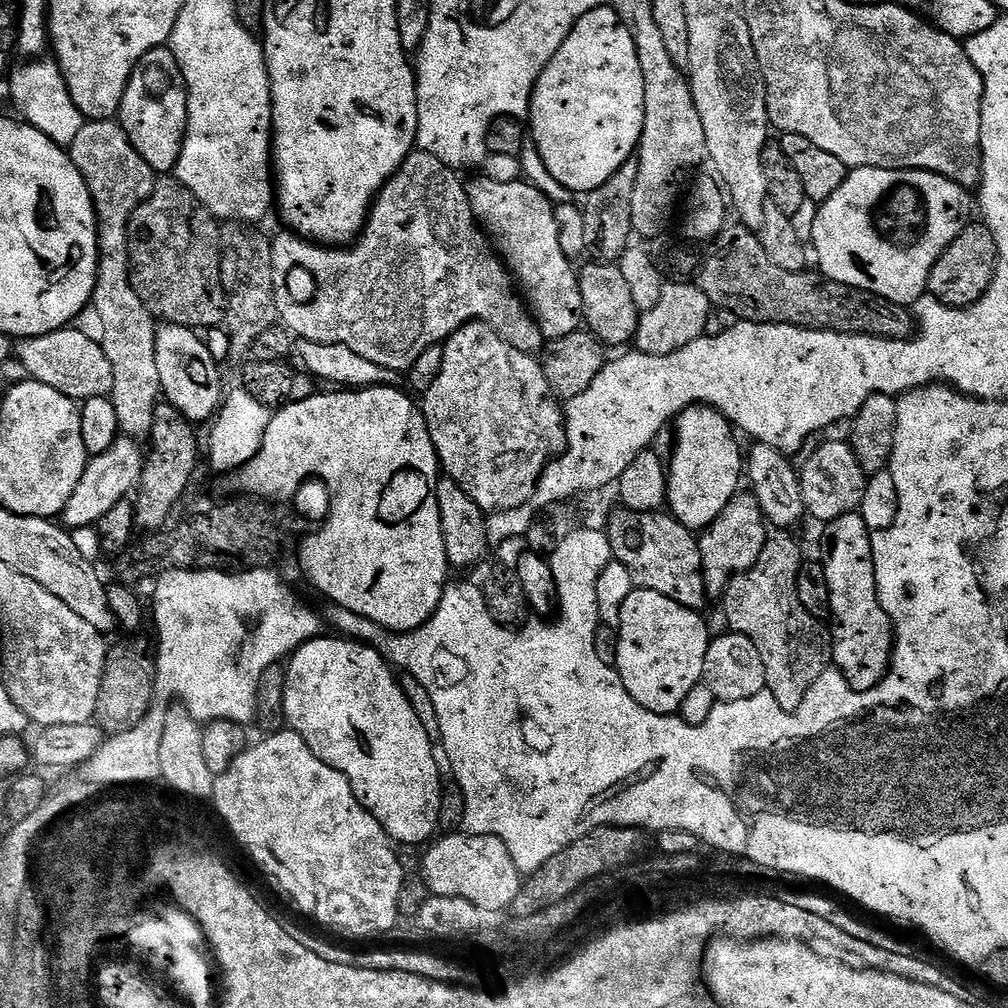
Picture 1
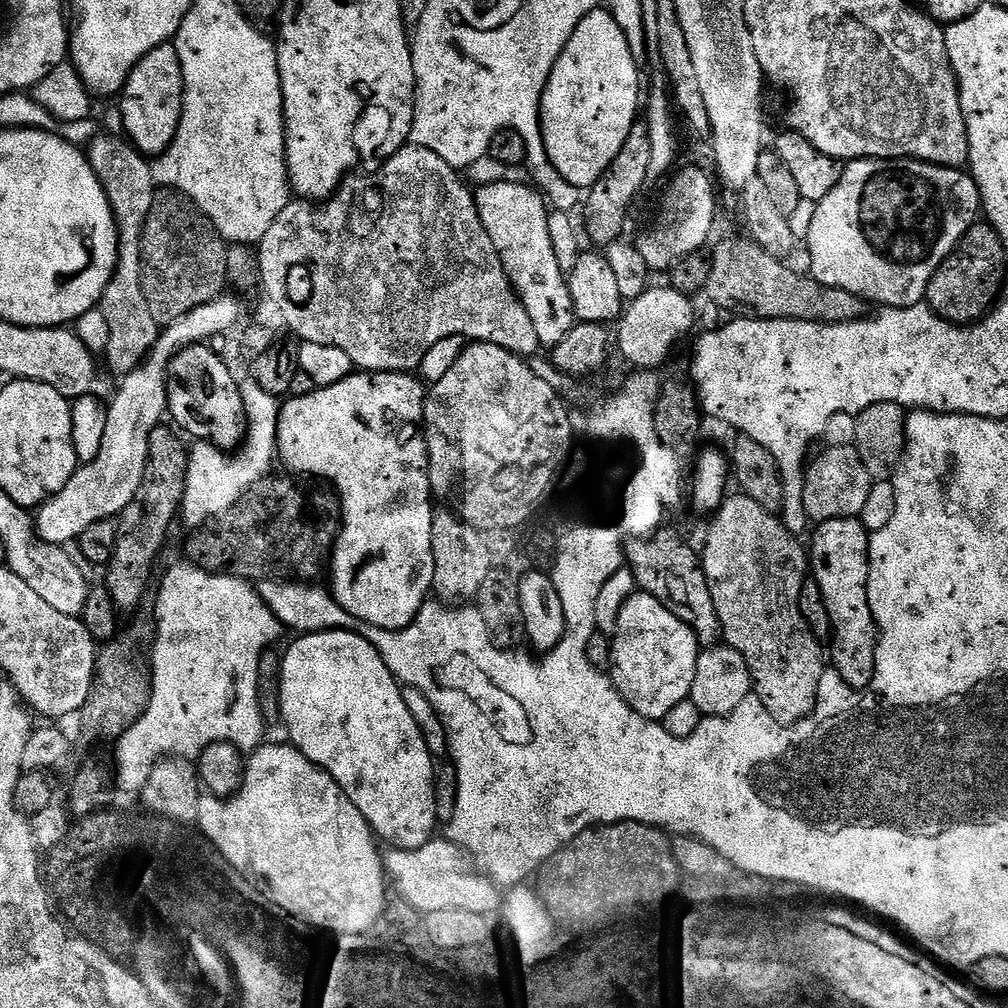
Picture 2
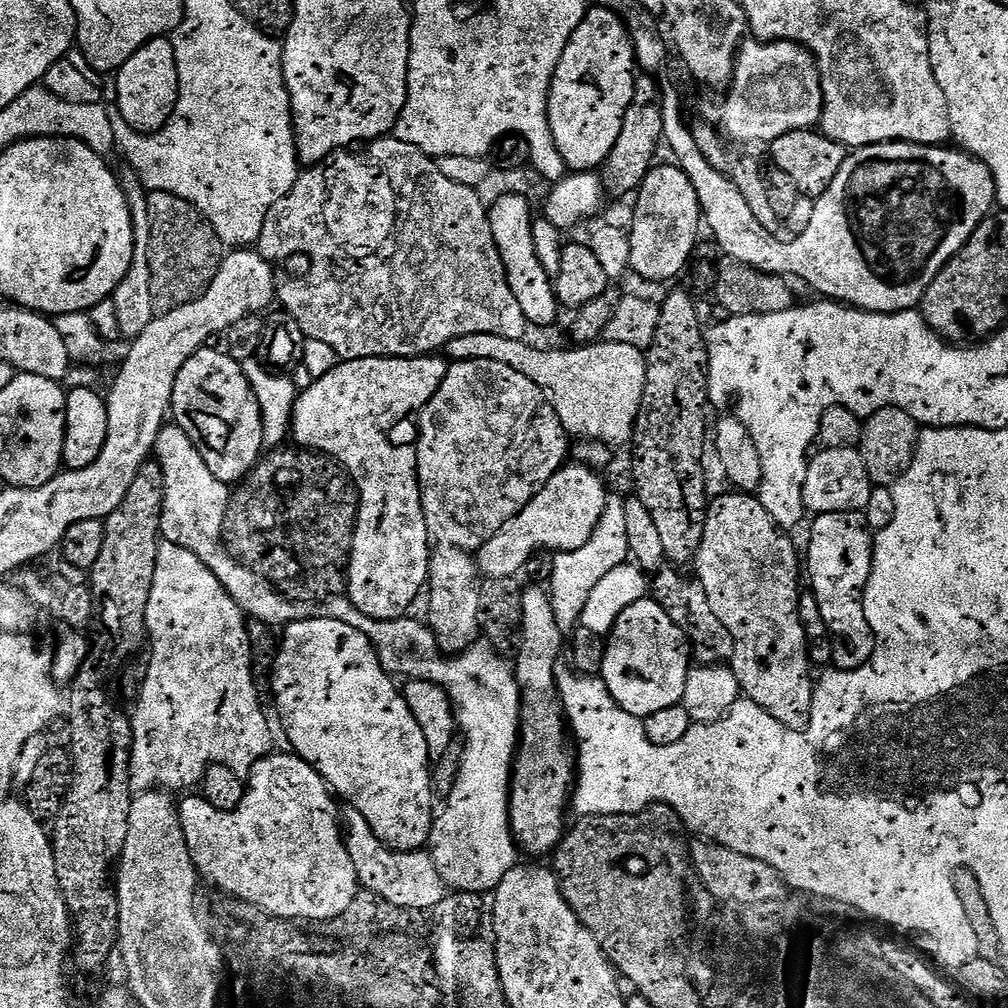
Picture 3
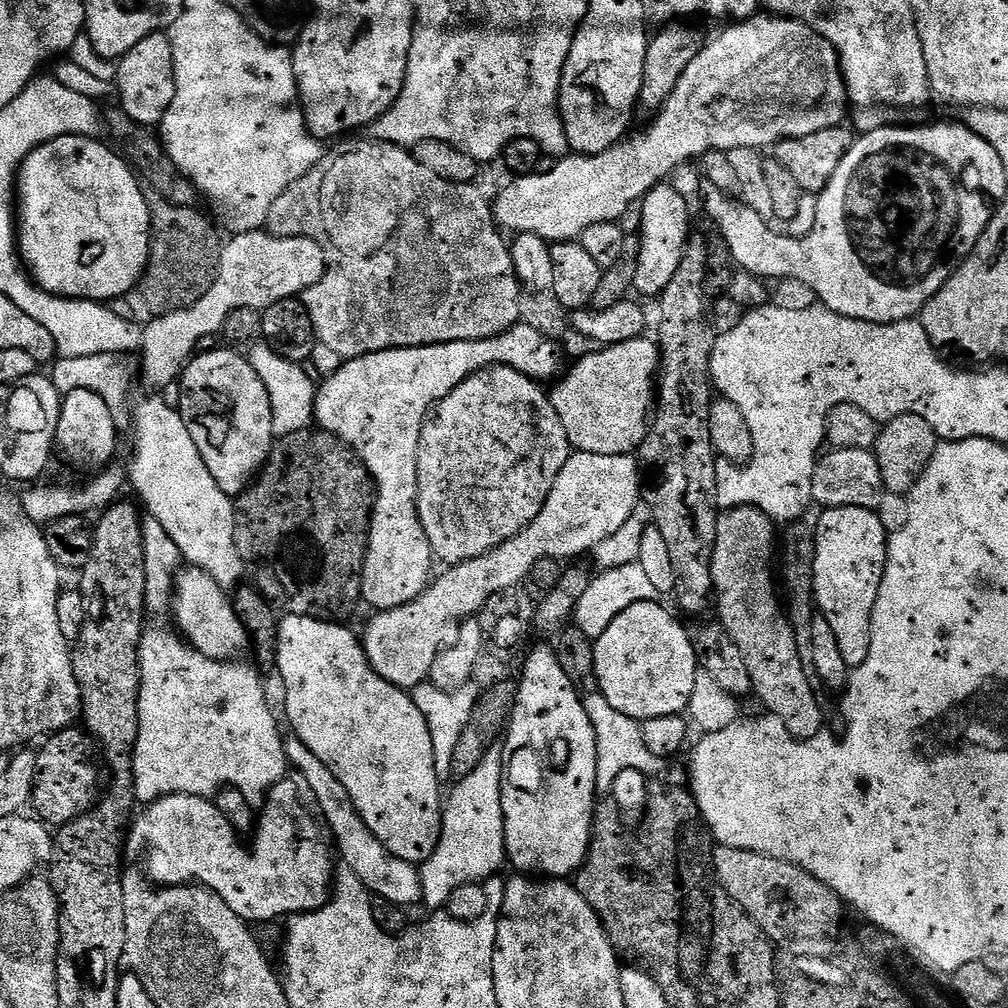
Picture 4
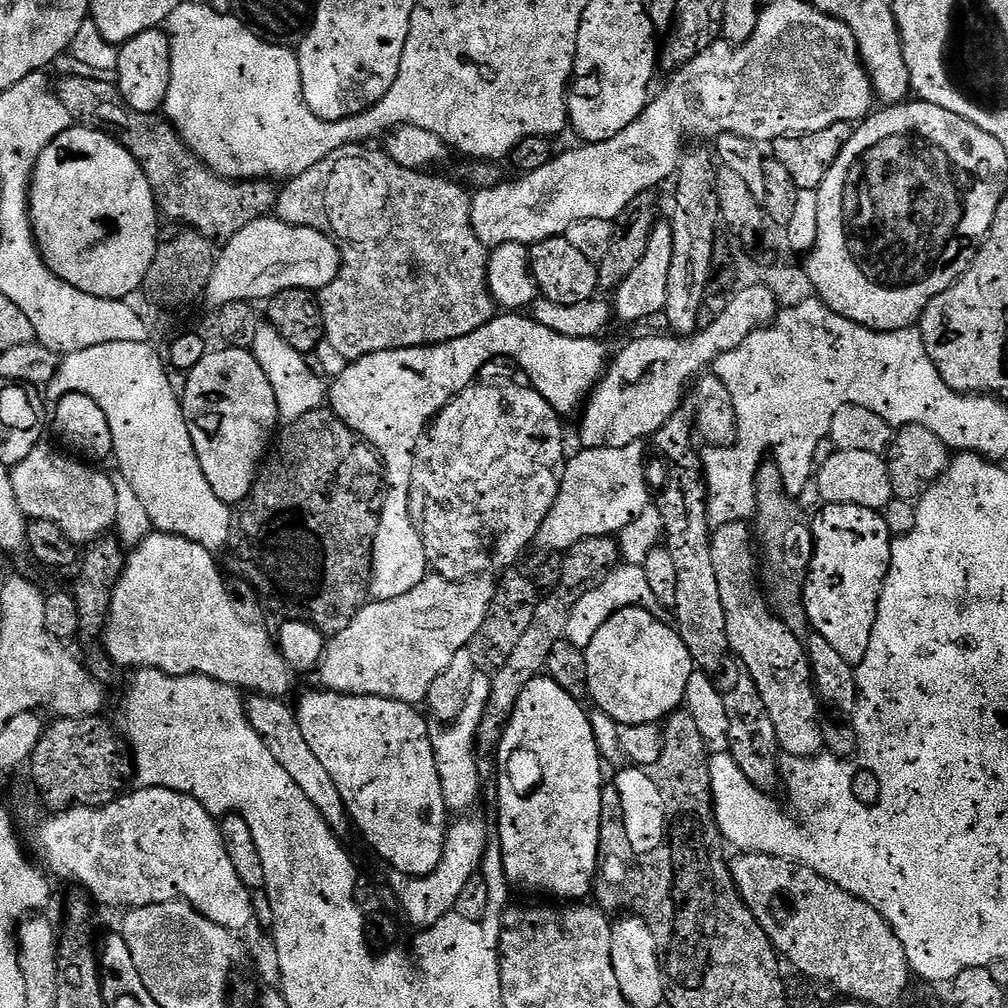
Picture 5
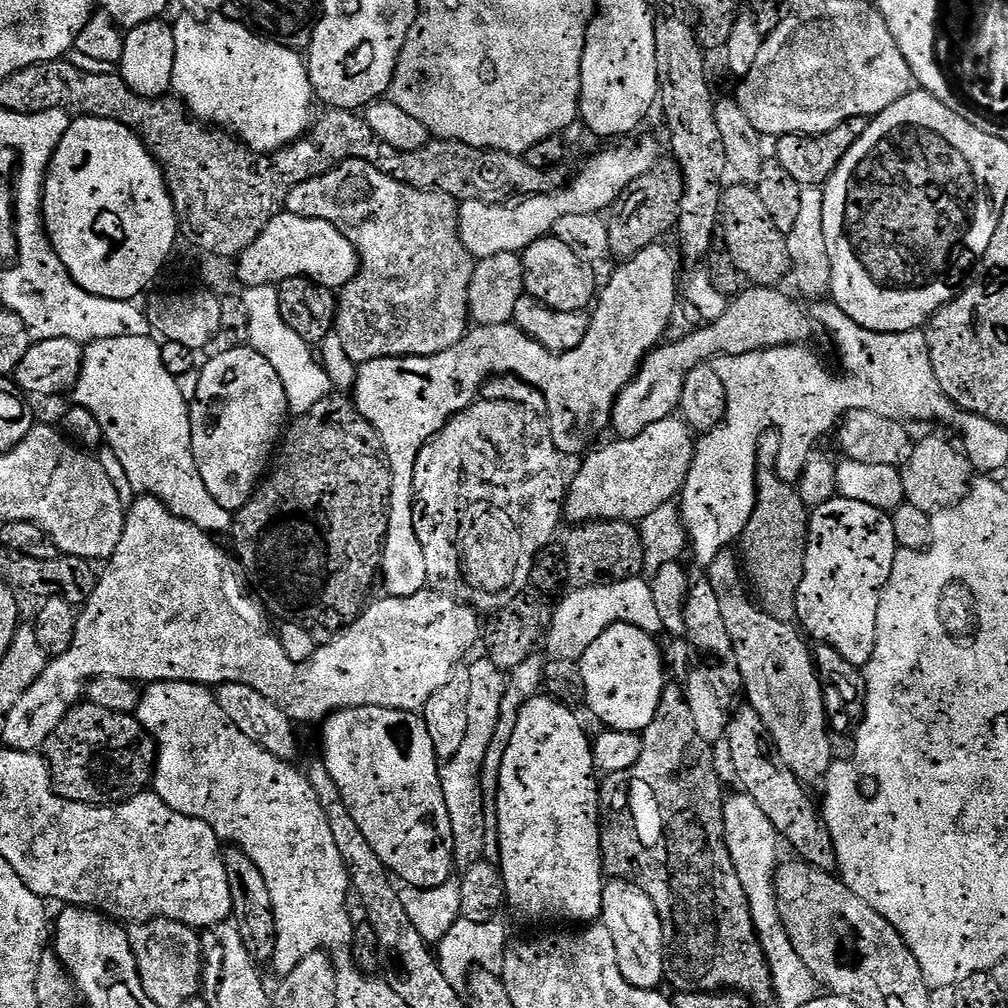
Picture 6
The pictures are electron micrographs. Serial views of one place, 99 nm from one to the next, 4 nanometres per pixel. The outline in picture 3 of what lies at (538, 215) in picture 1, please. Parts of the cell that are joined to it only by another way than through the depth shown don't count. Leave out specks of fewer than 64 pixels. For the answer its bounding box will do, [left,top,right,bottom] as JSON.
[490,196,562,328]

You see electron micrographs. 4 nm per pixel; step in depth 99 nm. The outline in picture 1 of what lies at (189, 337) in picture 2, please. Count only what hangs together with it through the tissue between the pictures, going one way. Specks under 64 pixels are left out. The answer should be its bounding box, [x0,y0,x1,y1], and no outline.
[62,438,145,529]

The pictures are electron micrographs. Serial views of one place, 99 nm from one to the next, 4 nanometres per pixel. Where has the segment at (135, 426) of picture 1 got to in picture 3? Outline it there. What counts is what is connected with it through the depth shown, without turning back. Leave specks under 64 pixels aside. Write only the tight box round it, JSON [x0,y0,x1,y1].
[111,166,158,338]

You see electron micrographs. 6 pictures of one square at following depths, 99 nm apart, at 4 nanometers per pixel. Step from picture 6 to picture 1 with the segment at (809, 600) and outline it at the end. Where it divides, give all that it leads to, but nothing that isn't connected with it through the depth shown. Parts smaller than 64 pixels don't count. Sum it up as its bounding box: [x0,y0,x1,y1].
[822,511,894,692]

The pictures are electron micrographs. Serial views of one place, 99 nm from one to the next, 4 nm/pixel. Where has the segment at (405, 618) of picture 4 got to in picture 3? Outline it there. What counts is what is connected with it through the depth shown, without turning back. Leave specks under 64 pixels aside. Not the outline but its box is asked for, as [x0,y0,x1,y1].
[475,462,610,580]

